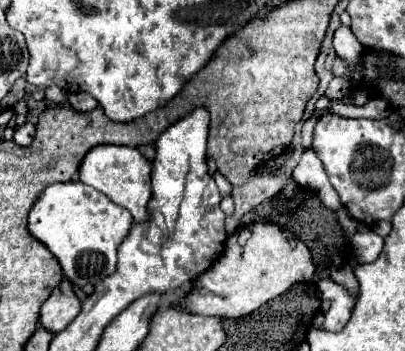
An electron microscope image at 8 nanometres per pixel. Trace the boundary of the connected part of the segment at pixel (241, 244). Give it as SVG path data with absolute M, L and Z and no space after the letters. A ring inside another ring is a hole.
M256 222L232 234L226 240L226 252L218 262L196 282L184 302L184 308L202 316L240 318L248 316L270 300L282 296L298 282L310 282L314 272L310 248L296 238L292 230L284 230L270 222ZM246 230L250 234L246 234Z

